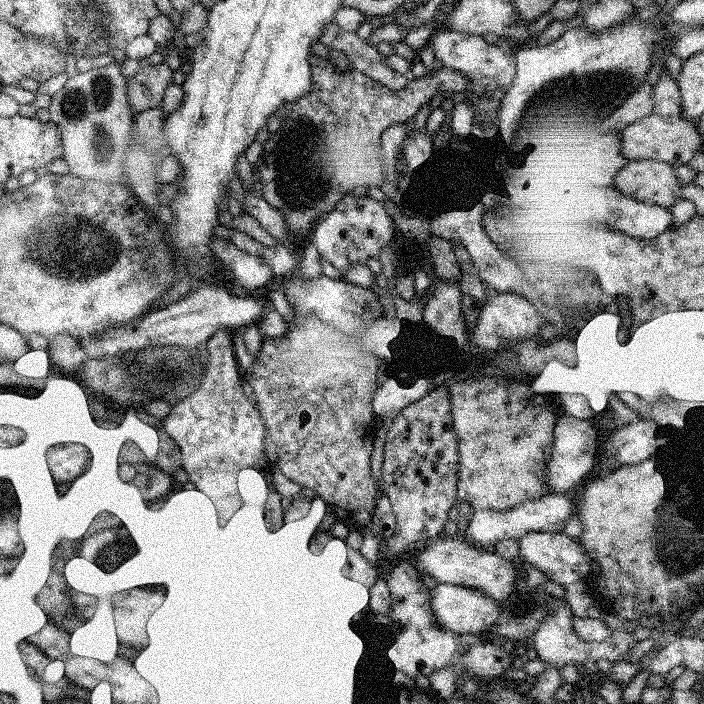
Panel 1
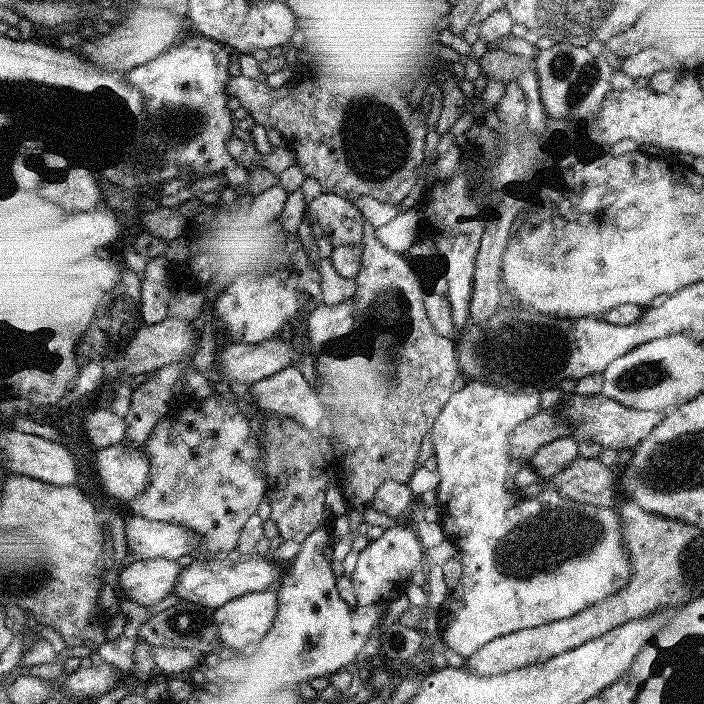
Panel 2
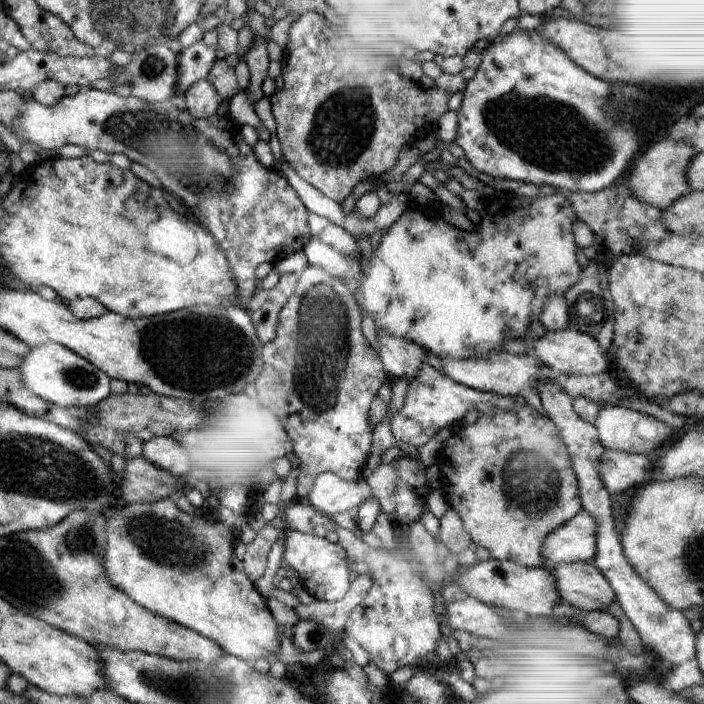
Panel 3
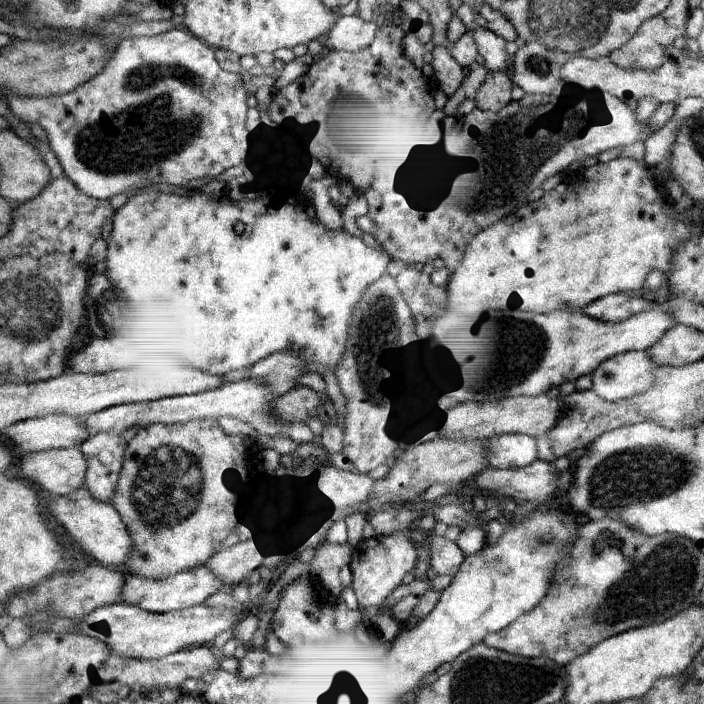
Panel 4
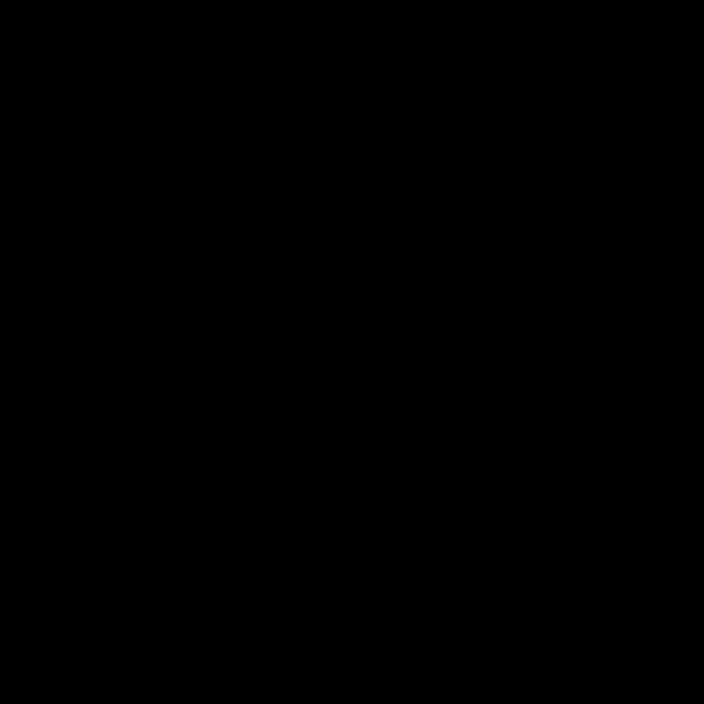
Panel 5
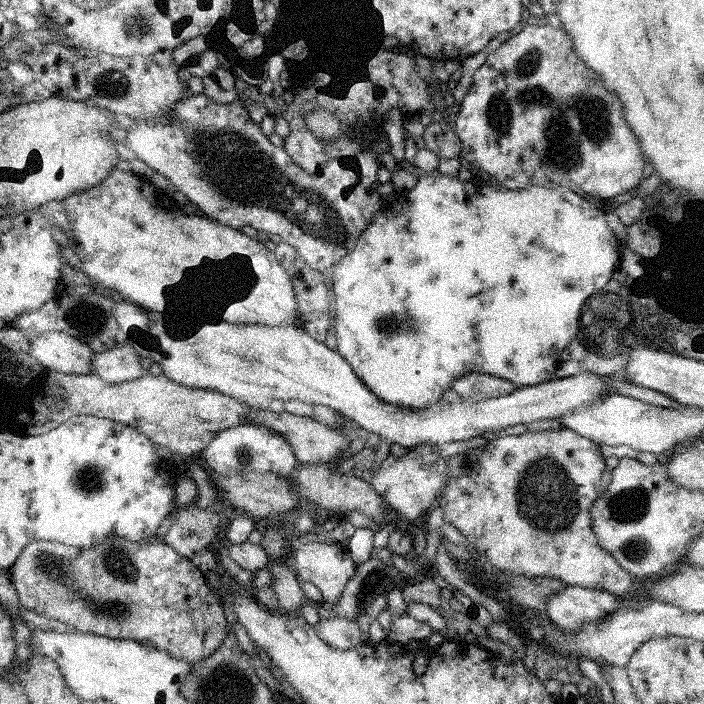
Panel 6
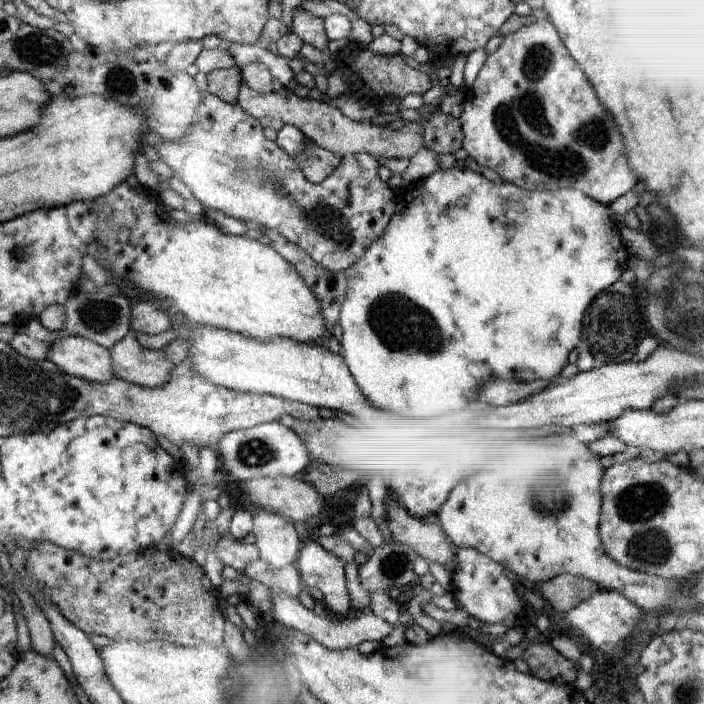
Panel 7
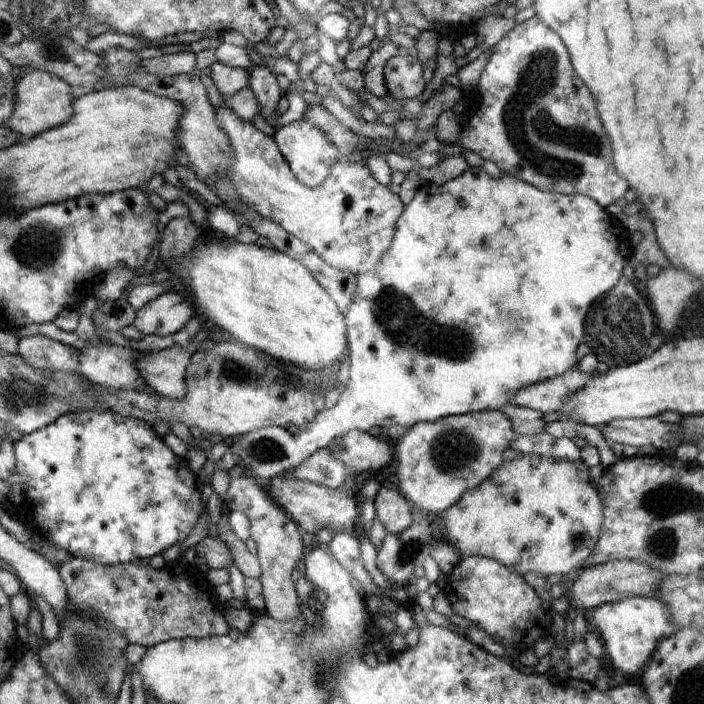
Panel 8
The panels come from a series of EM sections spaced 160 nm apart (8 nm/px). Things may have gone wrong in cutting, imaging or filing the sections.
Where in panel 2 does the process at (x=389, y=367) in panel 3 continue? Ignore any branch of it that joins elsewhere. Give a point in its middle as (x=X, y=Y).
(x=327, y=326)

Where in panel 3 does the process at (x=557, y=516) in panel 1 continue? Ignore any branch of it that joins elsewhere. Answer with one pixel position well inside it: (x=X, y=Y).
(x=576, y=542)

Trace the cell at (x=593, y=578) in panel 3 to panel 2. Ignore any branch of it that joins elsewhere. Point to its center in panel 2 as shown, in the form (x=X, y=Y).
(x=148, y=582)

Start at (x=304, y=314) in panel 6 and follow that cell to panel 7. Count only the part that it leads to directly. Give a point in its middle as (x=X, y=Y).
(x=329, y=287)

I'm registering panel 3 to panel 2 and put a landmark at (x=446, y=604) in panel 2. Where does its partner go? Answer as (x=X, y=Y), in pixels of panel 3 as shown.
(x=257, y=604)

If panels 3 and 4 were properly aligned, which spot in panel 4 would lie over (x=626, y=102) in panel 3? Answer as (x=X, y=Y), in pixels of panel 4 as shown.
(x=77, y=102)

